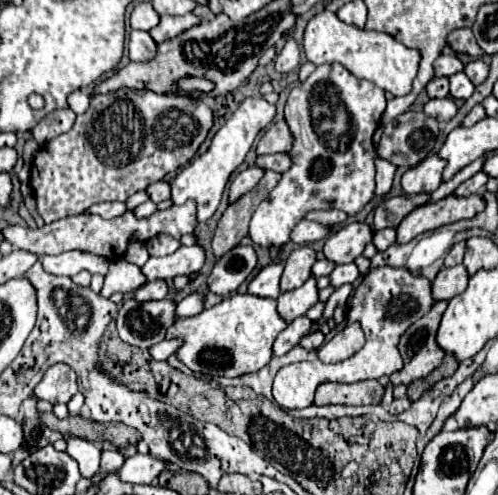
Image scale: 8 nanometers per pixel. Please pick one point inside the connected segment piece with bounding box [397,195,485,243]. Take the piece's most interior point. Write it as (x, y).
(427, 217)

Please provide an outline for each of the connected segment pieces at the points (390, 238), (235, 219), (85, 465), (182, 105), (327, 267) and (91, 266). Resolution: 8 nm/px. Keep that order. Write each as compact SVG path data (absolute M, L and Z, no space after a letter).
M381 229L373 237L373 245L377 247L377 251L385 251L393 243L395 243L395 229Z
M265 171L263 179L259 181L259 185L253 191L249 191L239 201L235 201L233 205L227 207L227 211L223 213L223 217L221 217L221 221L215 229L215 237L213 237L213 243L211 243L213 245L213 255L217 259L223 253L227 253L229 249L233 249L235 245L239 245L243 237L247 237L249 219L251 219L253 211L271 193L271 189L277 185L279 179L281 179L281 173Z
M65 437L67 443L67 455L73 457L79 465L79 471L83 477L91 479L95 475L95 471L99 469L99 459L101 459L101 449L81 437Z
M121 87L121 89L111 91L111 93L105 93L105 95L95 95L91 99L89 109L83 115L77 117L73 129L67 131L67 133L63 133L63 135L59 135L59 137L55 137L47 145L43 145L39 149L39 153L35 155L35 159L33 159L33 167L31 167L31 189L33 189L33 195L37 199L37 209L41 213L41 217L45 219L45 223L53 223L53 221L63 219L63 217L69 217L69 215L79 215L87 207L91 207L95 203L101 203L101 201L127 201L133 193L145 189L147 185L151 185L155 181L161 181L165 175L169 175L169 173L177 171L179 167L183 167L197 153L197 149L205 141L211 125L213 125L213 109L211 109L211 105L205 103L205 101L191 99L191 97L163 95L163 93L153 93L153 91L145 91L145 89L129 89L129 87Z
M321 259L321 261L315 261L311 273L313 273L315 279L319 279L319 277L323 277L323 275L329 275L329 273L333 271L333 267L335 267L335 263L331 263L331 261L327 261L327 259Z
M67 251L61 255L45 255L43 257L43 269L53 275L73 277L79 271L105 275L107 265L109 265L107 259L101 259L99 255L89 255L85 251Z

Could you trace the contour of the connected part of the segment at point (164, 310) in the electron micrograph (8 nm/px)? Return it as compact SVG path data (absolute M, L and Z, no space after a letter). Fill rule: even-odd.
M129 299L121 305L117 313L117 331L125 343L149 349L151 345L165 339L167 329L175 321L177 319L173 301L161 299L137 303L135 299Z

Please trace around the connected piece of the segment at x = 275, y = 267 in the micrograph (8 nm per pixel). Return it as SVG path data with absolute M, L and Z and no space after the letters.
M271 263L259 271L259 275L249 283L249 293L257 297L271 297L277 299L281 295L279 279L283 273L283 263Z

